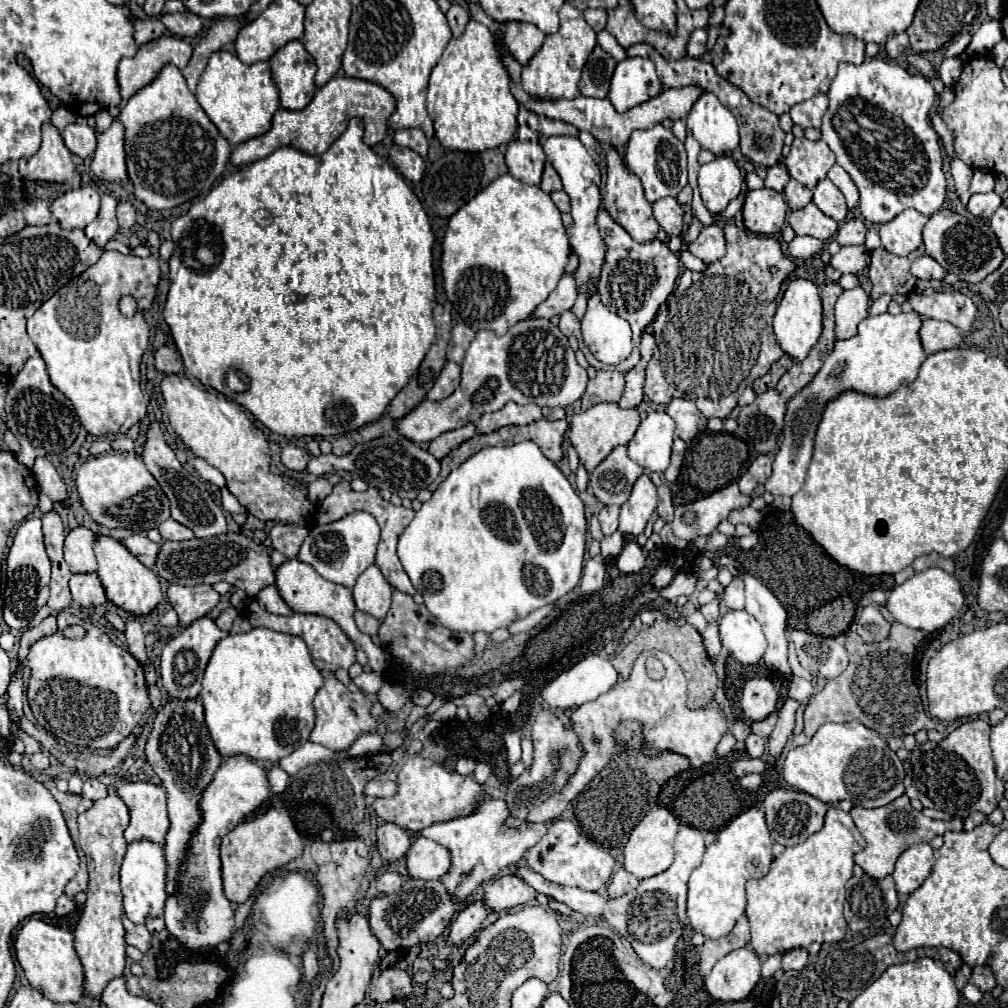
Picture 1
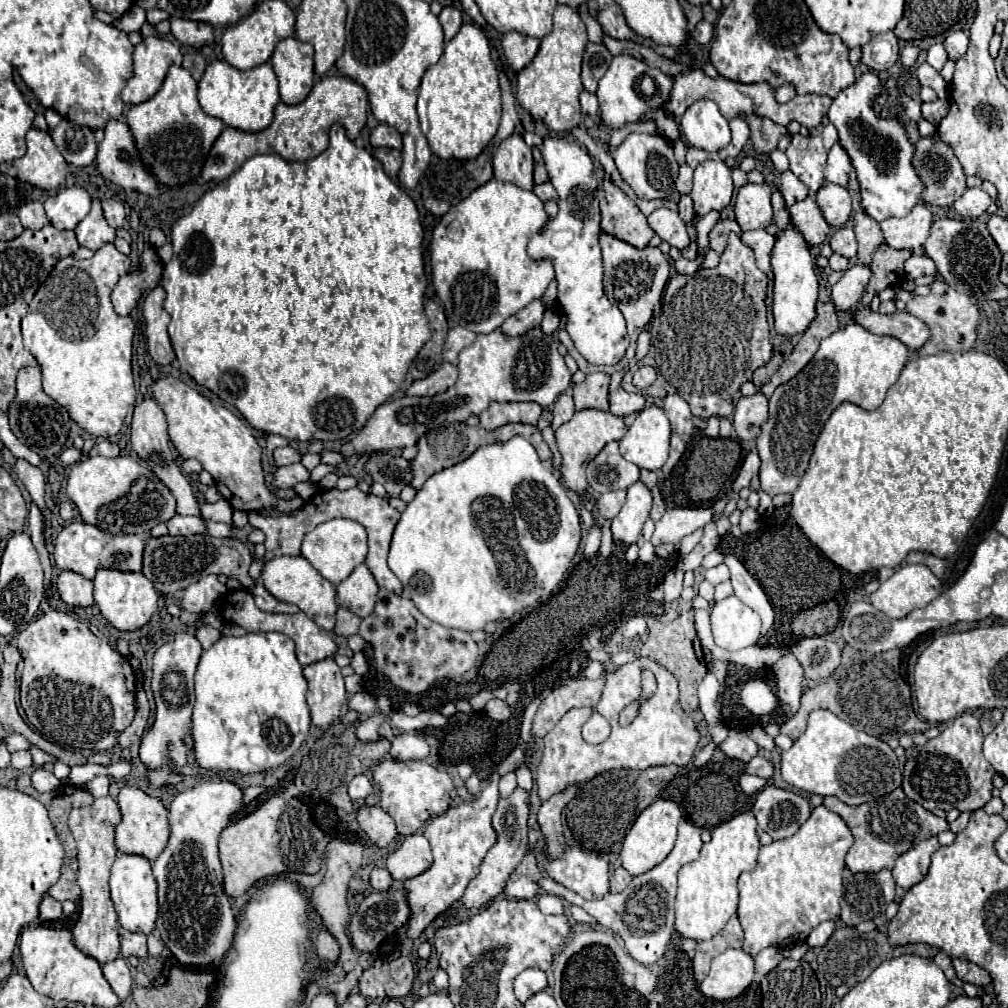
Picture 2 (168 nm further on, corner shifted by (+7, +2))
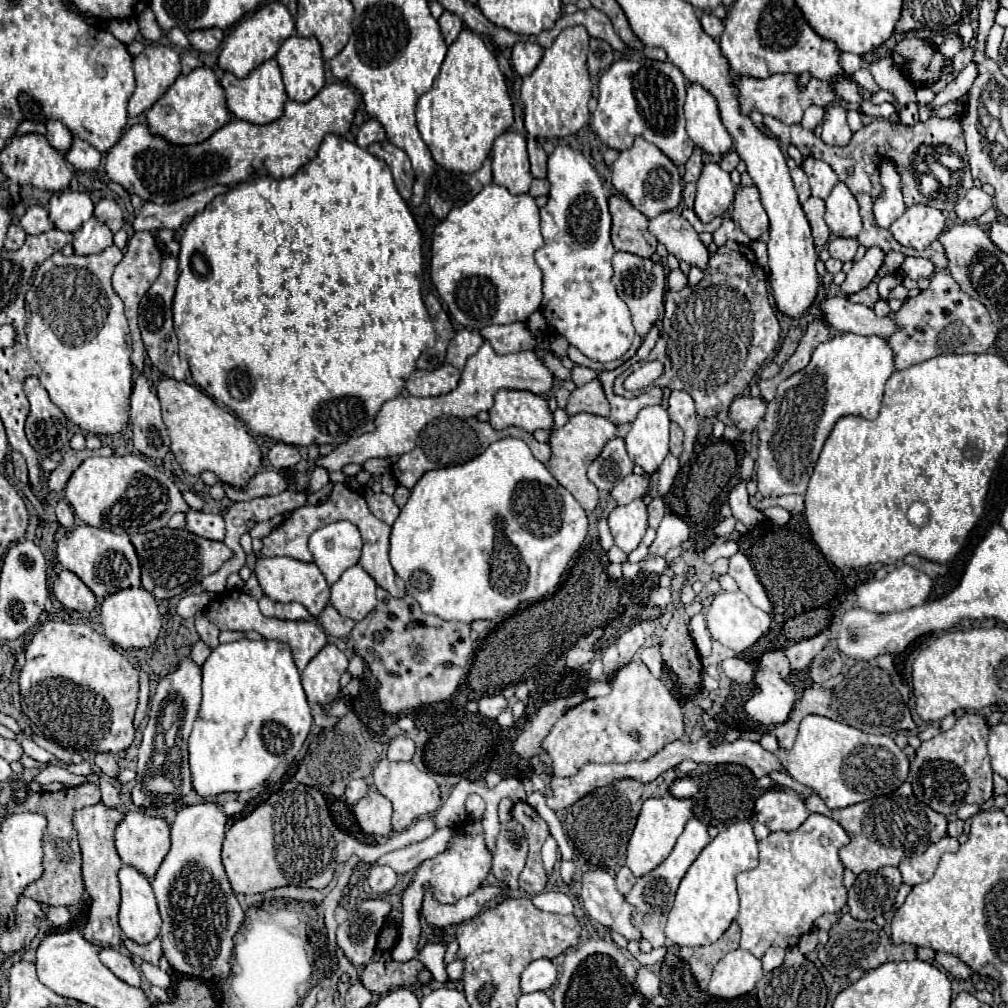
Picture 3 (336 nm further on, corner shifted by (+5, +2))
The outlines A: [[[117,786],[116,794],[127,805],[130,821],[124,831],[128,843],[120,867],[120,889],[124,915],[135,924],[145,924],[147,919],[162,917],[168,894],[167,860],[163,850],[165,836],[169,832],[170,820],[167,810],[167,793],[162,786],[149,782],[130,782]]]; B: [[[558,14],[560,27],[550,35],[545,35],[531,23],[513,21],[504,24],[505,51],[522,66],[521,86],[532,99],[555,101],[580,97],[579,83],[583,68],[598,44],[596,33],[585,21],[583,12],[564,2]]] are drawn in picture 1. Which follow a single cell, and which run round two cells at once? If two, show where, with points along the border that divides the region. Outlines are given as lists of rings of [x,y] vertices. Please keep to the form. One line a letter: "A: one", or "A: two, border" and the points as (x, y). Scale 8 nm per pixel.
A: two, border (128, 844), (134, 840), (145, 839), (155, 842), (162, 848)
B: two, border (546, 35), (535, 54), (522, 66)

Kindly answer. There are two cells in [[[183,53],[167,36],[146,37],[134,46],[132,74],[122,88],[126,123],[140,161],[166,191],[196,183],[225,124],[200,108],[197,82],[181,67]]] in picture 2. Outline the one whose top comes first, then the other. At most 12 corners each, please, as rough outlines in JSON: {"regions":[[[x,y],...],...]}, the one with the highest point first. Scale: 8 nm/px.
{"regions":[[[167,36],[143,38],[133,49],[122,88],[129,107],[162,86],[181,48]],[[168,68],[125,114],[166,191],[197,182],[225,128],[190,71]]]}

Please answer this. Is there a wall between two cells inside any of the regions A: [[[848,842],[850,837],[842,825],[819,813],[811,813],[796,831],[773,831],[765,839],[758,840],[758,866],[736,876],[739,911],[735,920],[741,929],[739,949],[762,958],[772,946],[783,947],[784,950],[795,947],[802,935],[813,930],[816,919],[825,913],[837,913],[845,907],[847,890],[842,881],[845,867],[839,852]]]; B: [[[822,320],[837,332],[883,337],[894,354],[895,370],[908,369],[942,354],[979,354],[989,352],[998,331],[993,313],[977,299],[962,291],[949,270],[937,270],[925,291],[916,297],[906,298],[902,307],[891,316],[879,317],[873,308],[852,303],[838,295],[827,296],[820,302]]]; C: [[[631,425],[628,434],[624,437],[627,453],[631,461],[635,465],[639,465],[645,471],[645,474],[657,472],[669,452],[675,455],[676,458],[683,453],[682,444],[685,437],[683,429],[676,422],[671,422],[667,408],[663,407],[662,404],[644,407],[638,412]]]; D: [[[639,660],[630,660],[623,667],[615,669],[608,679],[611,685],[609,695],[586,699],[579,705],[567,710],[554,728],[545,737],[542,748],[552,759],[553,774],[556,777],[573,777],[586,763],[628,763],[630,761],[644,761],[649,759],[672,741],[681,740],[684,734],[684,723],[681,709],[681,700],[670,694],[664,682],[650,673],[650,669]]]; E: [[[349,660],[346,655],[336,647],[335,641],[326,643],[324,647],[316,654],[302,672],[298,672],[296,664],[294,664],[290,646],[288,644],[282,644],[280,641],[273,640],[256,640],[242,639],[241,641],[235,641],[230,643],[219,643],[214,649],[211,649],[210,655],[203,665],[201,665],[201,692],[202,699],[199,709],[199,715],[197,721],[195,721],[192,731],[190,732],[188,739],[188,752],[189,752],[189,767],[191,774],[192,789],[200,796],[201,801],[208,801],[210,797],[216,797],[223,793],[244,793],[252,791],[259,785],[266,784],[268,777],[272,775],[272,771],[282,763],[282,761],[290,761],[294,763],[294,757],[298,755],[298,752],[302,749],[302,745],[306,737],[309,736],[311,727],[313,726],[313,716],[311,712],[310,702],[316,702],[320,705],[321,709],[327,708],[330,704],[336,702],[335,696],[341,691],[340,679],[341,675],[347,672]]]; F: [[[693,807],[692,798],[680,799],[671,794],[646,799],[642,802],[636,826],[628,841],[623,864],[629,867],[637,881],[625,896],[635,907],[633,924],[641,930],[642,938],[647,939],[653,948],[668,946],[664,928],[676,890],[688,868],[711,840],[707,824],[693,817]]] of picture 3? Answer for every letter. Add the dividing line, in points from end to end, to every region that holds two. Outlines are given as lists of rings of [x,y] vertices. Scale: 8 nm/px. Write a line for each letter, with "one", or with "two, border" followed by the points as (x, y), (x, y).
A: one
B: two, border (892, 315), (896, 328), (885, 340)
C: two, border (671, 422), (668, 425), (669, 451)
D: one
E: two, border (301, 672), (300, 684), (309, 702)
F: two, border (692, 817), (685, 823), (669, 853), (654, 868), (636, 877)

